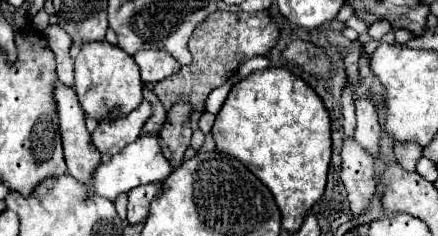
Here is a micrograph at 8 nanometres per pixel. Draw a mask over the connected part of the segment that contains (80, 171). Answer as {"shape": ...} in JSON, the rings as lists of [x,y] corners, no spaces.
{"shape":[[[61,81],[55,89],[61,141],[65,149],[67,171],[81,183],[91,181],[91,173],[95,173],[95,165],[101,165],[101,153],[95,149],[91,135],[85,127],[85,113],[79,105],[75,91],[65,87]]]}

